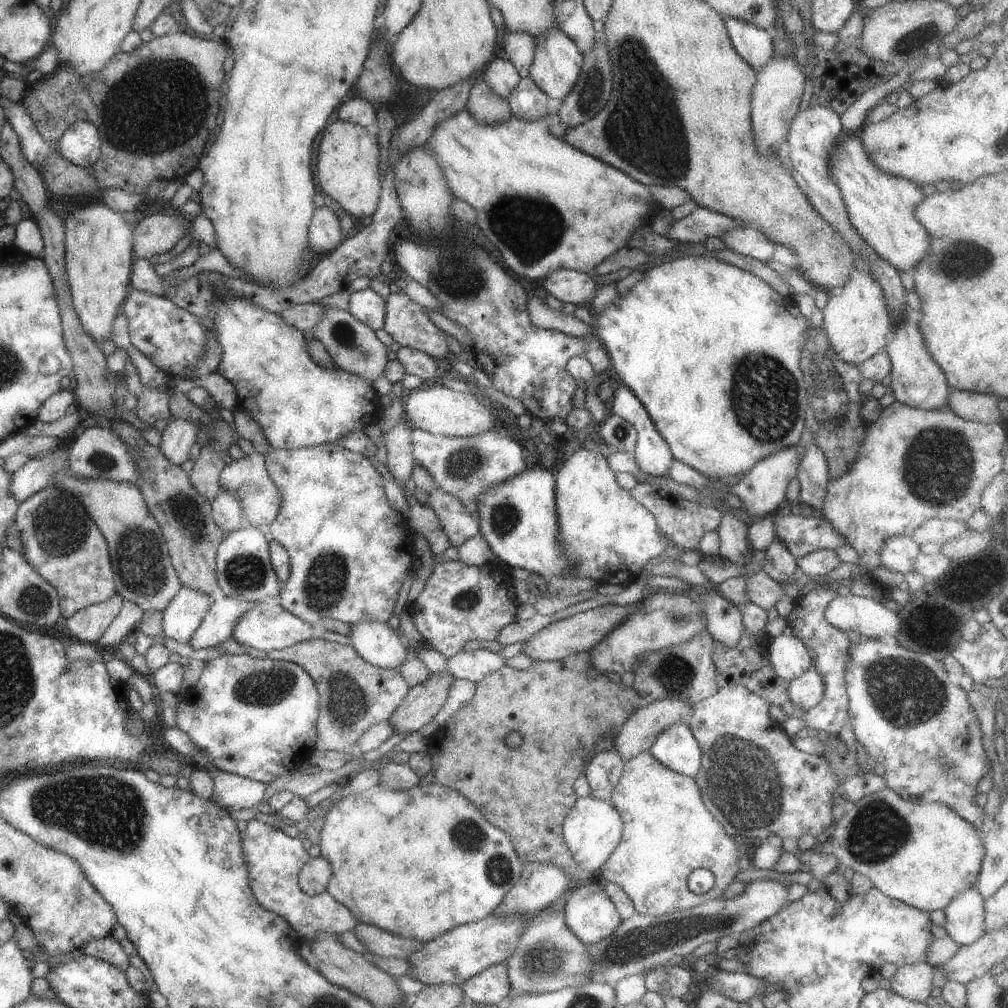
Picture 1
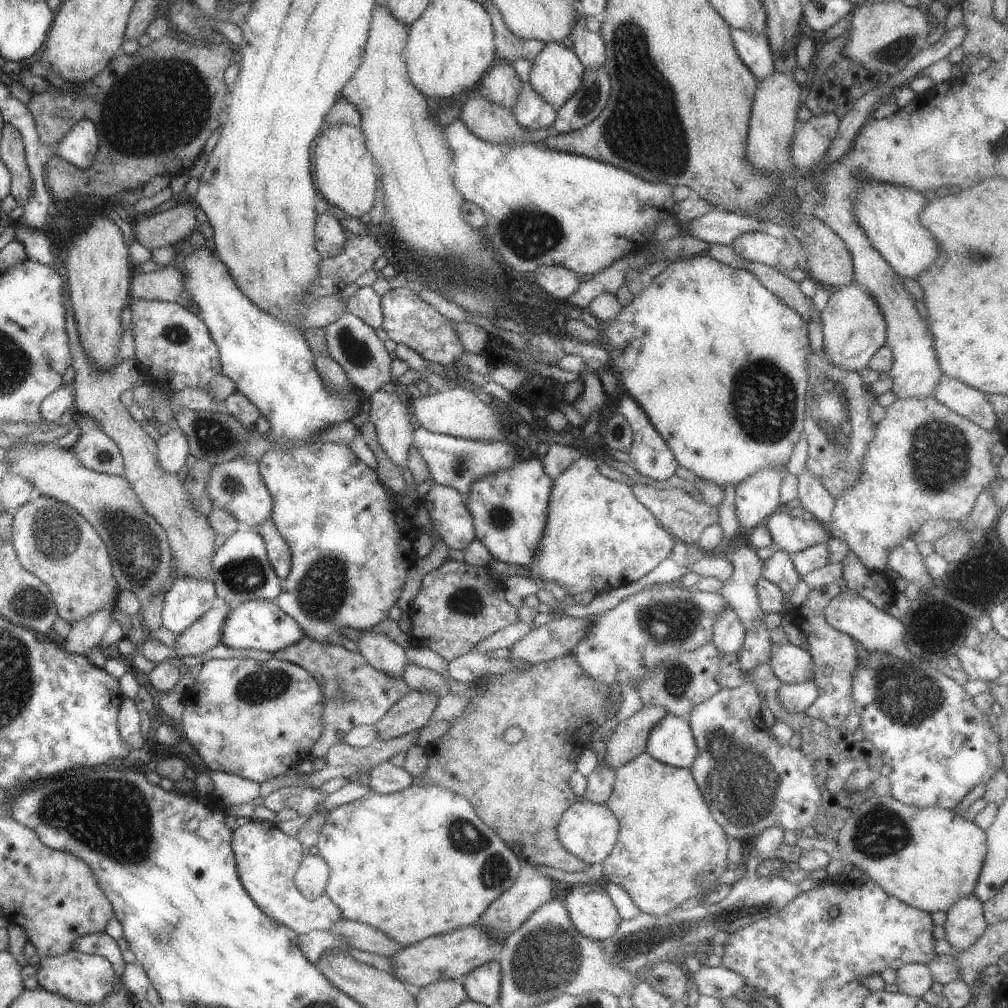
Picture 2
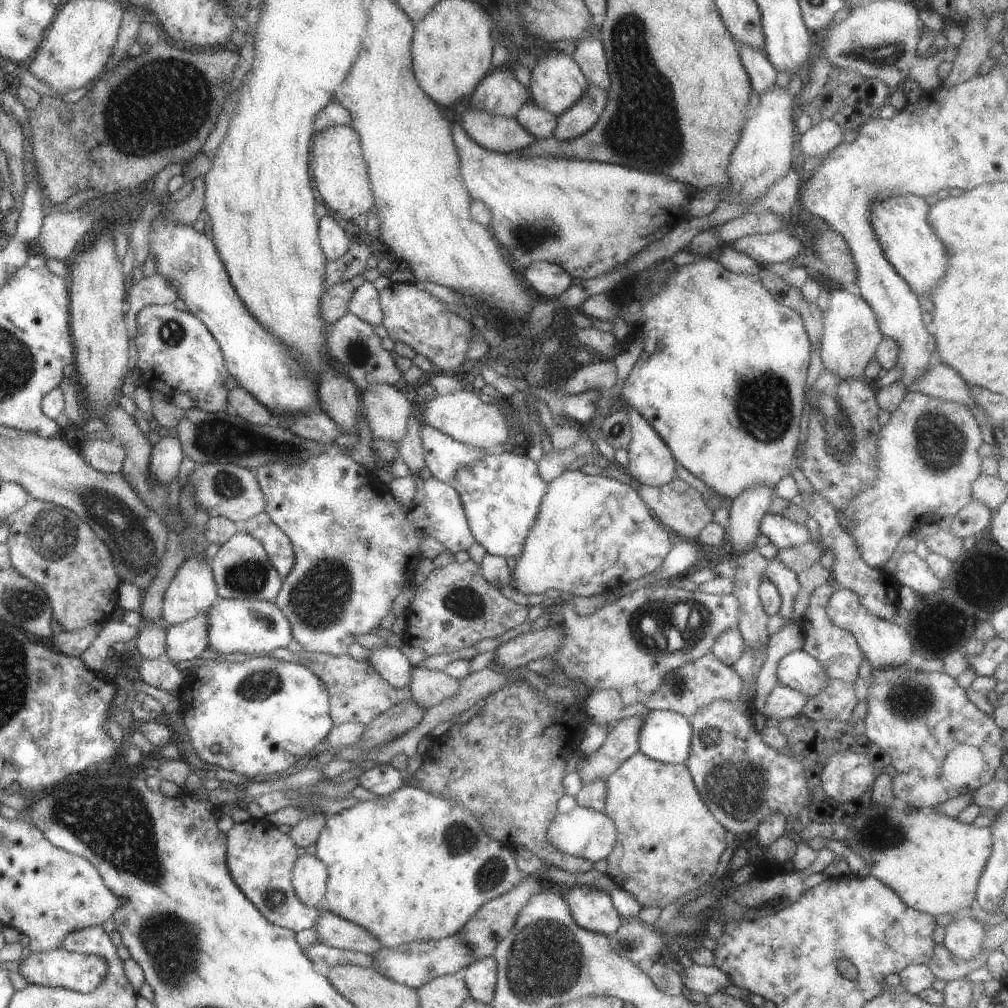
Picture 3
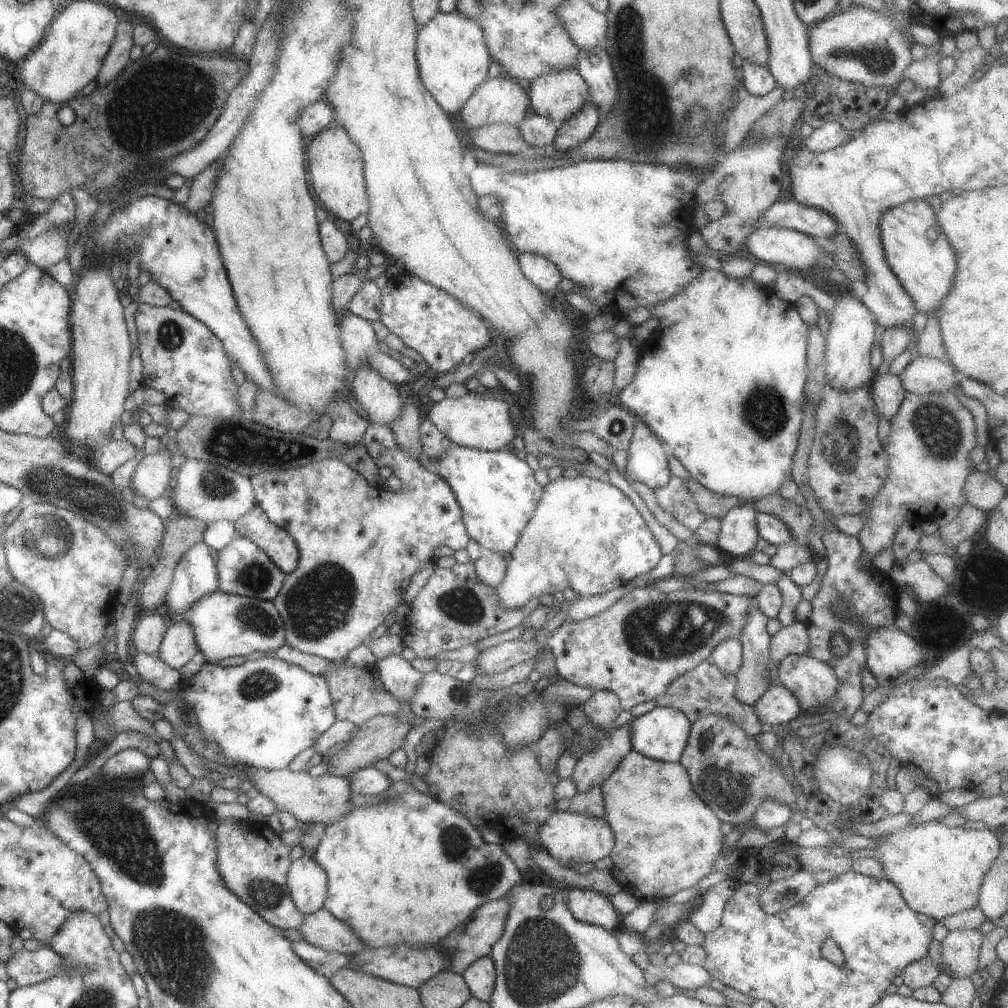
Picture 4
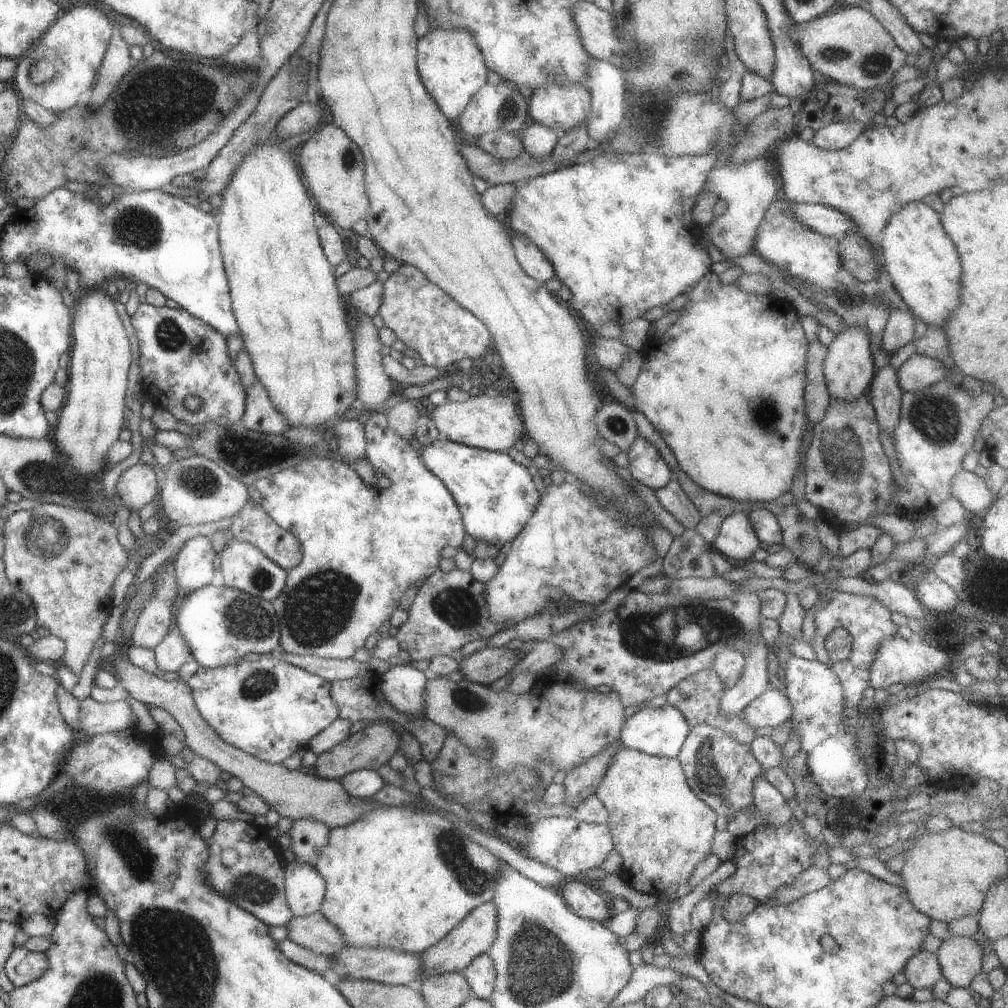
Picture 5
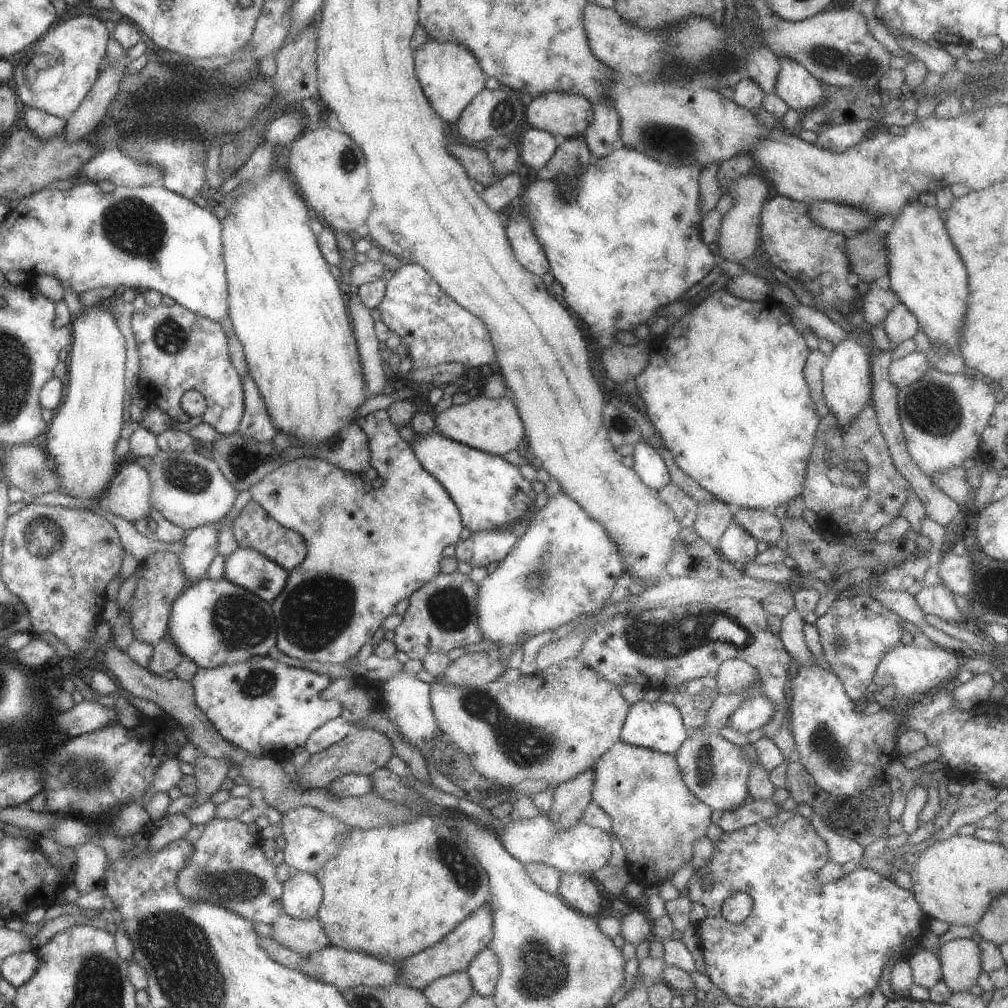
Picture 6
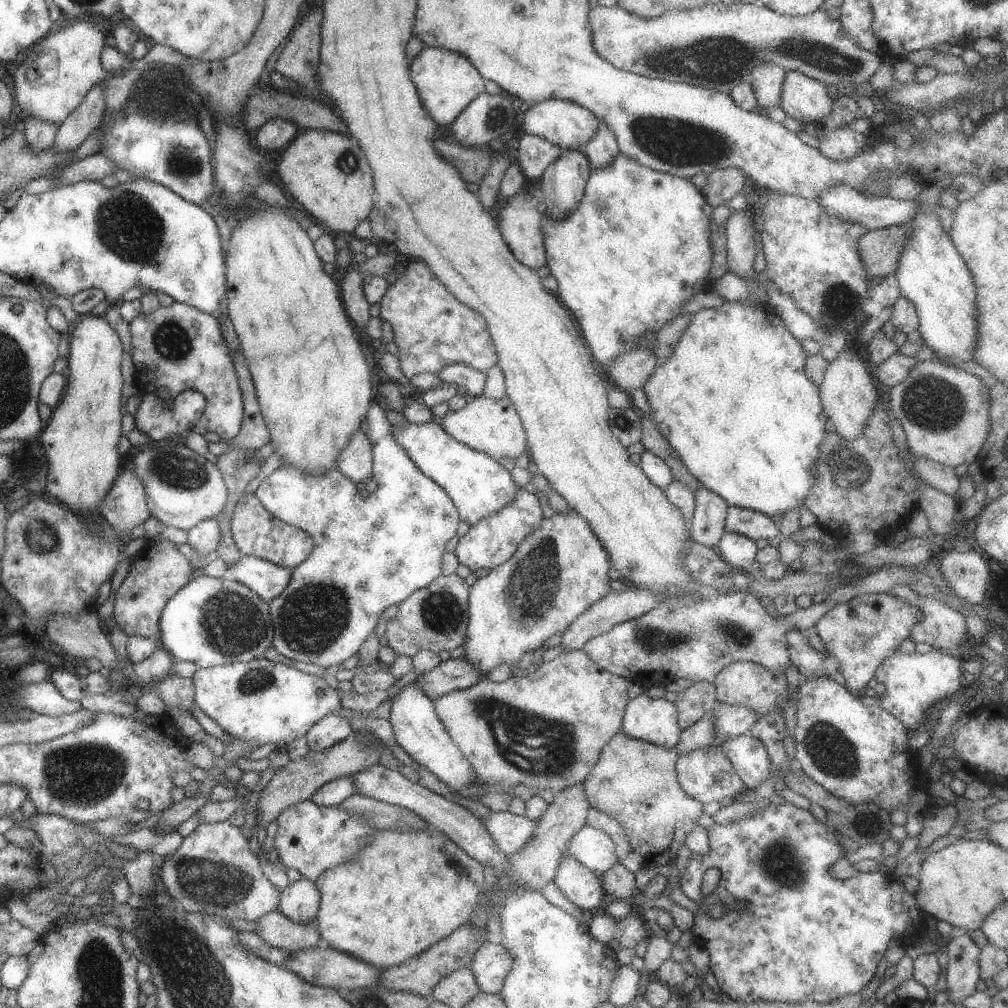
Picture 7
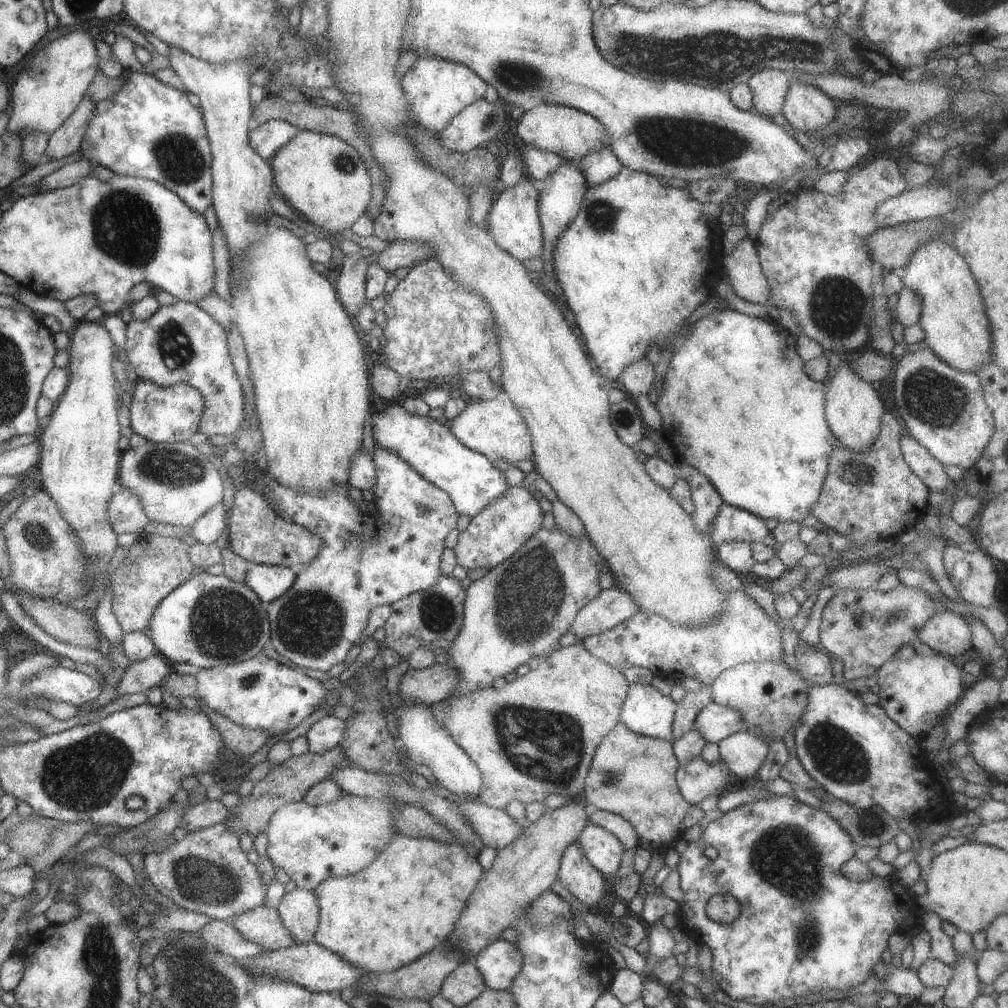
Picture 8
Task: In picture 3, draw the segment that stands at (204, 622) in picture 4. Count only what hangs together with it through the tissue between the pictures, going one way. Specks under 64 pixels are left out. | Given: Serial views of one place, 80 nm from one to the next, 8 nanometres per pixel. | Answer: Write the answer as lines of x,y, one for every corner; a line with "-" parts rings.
217,598
202,614
207,618
207,649
219,656
226,654
228,658
232,658
232,653
236,652
243,653
243,657
264,655
275,649
285,648
289,642
292,642
293,636
291,636
289,622
272,601

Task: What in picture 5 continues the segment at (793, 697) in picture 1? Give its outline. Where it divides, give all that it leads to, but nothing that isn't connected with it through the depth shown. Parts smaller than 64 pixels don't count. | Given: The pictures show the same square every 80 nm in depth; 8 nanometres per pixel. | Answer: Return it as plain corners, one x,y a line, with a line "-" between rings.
766,689
751,700
737,716
751,731
760,727
777,727
790,717
787,698
777,689

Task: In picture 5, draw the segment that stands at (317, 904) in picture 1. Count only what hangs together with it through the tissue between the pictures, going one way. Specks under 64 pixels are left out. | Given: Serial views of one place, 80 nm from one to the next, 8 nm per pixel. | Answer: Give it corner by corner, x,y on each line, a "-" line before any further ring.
217,820
213,834
205,840
207,860
203,864
203,882
223,894
235,906
247,910
267,927
285,926
293,918
284,894
285,862
278,844
269,837
271,828
239,820

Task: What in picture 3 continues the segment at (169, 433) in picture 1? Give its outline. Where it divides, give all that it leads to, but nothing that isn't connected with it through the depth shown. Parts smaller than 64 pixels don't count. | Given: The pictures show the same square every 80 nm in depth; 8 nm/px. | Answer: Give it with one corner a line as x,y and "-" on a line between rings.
161,432
161,440
153,445
152,456
149,456
149,474
153,474
159,484
171,484
176,479
182,459
183,450
177,434

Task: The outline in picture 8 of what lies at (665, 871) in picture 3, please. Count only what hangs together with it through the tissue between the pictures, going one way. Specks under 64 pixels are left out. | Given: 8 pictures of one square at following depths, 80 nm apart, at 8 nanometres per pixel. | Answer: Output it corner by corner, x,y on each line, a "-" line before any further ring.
617,721
613,728
604,737
601,737
599,744
595,747
584,778
581,796
587,804
591,804
599,810
619,815
624,821
629,822
632,829
635,830
638,840
655,845
658,848
656,854
662,858
668,850
674,848
675,842
682,838
682,820
691,806
681,798
676,785
674,774
678,762
672,753
671,743
672,741
632,733

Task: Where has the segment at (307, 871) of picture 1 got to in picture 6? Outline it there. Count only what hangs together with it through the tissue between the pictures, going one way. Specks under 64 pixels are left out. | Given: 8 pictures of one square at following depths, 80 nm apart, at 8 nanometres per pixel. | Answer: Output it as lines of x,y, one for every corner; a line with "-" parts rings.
307,870
297,872
282,883
281,908
283,913
297,919
316,916
322,898
322,889
315,874

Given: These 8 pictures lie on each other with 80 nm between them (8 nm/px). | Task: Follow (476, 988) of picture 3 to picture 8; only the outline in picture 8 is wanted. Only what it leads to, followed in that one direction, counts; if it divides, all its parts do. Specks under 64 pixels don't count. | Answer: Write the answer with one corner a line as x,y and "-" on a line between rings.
499,938
482,948
471,961
487,989
504,991
520,971
522,954
514,944

